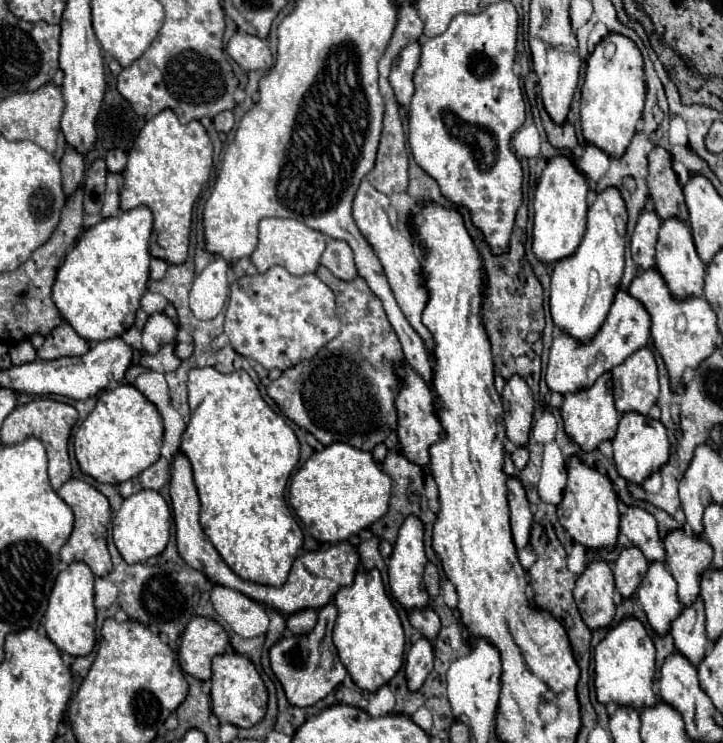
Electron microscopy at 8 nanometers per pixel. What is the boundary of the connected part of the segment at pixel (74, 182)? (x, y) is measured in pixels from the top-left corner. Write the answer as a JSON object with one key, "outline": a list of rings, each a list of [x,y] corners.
{"outline":[[[67,147],[59,165],[61,165],[61,173],[63,173],[63,193],[65,193],[65,197],[71,197],[83,183],[83,171],[85,171],[83,157],[77,151],[73,151],[71,147]]]}

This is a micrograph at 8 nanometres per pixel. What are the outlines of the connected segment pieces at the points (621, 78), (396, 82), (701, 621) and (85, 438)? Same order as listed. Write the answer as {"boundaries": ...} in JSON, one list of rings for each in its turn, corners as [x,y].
{"boundaries":[[[[609,33],[603,41],[615,45],[611,59],[603,57],[603,43],[599,43],[585,63],[585,83],[581,89],[581,131],[587,141],[603,149],[607,155],[621,157],[635,135],[635,125],[645,105],[643,57],[637,45],[621,35]]],[[[419,43],[407,45],[401,51],[399,61],[395,63],[395,67],[391,69],[391,75],[389,75],[391,87],[395,91],[395,99],[405,109],[409,107],[409,101],[413,97],[413,73],[417,69],[419,53],[421,53],[421,45]]],[[[697,597],[695,603],[685,605],[681,615],[671,621],[671,637],[681,655],[685,655],[693,665],[699,665],[701,657],[707,651],[707,633],[705,633],[705,605]]],[[[119,385],[99,395],[95,409],[81,423],[73,437],[73,449],[81,471],[99,483],[119,485],[137,477],[159,459],[163,419],[157,407],[135,387]]]]}

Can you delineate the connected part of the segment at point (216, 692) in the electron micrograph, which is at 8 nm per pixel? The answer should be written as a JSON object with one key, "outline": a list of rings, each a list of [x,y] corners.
{"outline":[[[225,653],[213,657],[211,665],[211,709],[217,715],[219,723],[231,723],[235,727],[253,727],[265,715],[267,707],[267,689],[255,669],[255,665],[239,655],[239,653]]]}

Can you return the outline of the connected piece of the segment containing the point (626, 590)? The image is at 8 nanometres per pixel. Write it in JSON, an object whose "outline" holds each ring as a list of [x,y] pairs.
{"outline":[[[635,545],[621,551],[619,559],[613,563],[613,575],[621,597],[631,597],[635,593],[637,585],[645,577],[647,567],[649,567],[649,561]]]}

